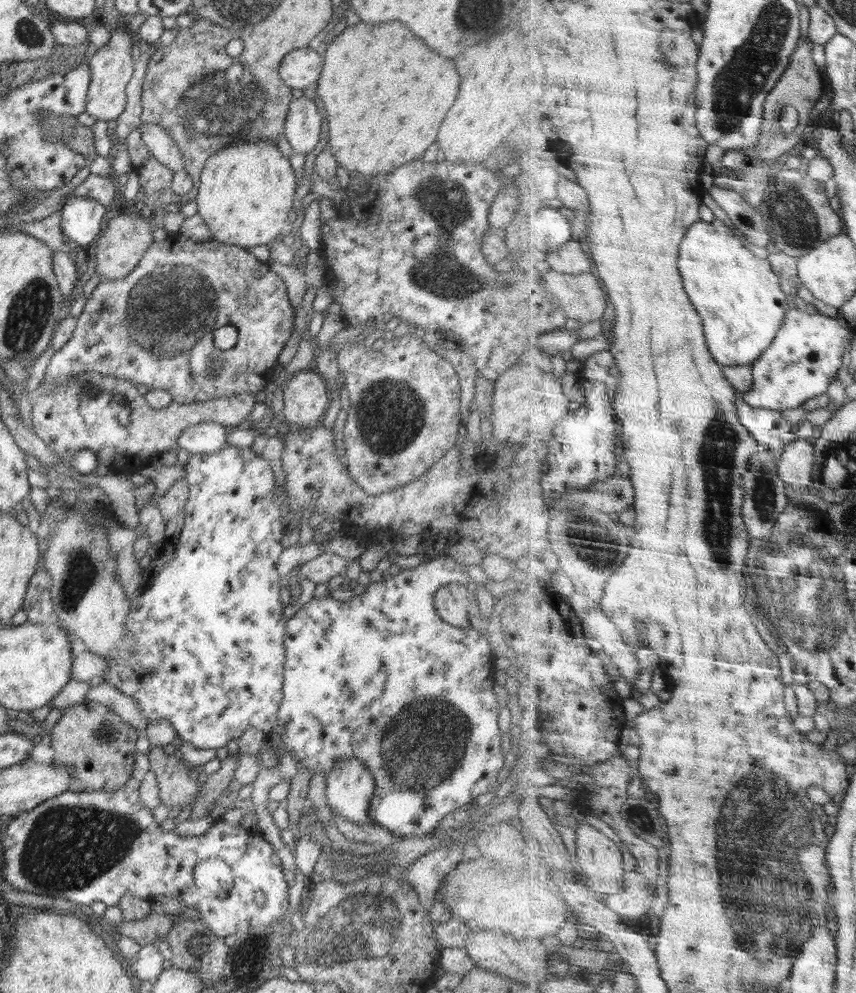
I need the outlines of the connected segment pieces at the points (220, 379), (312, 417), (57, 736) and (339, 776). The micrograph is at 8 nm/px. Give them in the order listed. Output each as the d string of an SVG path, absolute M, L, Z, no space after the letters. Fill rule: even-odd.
M169 233L163 241L154 241L146 249L146 252L141 256L140 262L136 265L136 268L128 273L128 276L116 280L105 279L92 291L92 294L87 298L82 313L78 316L77 325L71 339L59 351L55 351L51 357L50 364L45 370L42 385L45 386L45 391L49 393L65 383L70 377L75 377L83 372L94 371L104 376L116 377L118 380L127 380L134 383L135 386L142 384L142 386L148 386L149 389L167 390L171 394L172 400L178 404L229 397L241 392L257 394L263 390L268 382L272 381L274 370L279 364L278 356L280 356L283 346L295 328L294 316L293 305L287 295L281 276L276 274L264 260L256 259L249 249L224 244L216 240L196 242L183 234ZM226 324L237 328L237 343L229 350L221 350L214 346L212 336L216 328Z
M313 369L302 370L283 382L283 414L292 426L317 427L330 405L330 391L324 378Z
M87 699L83 703L66 708L62 717L51 729L50 743L54 749L53 764L67 766L73 772L72 789L84 792L104 789L108 792L114 792L117 788L123 787L133 774L138 773L134 768L134 756L136 756L136 739L139 733L110 708Z
M354 757L340 759L333 764L331 771L326 776L326 802L332 812L346 817L354 824L365 825L373 823L369 818L369 804L373 797L375 782L368 769Z

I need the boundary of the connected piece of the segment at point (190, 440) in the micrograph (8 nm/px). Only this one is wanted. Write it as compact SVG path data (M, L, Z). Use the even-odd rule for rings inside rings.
M200 423L184 429L178 437L179 448L191 453L213 453L228 447L226 434L230 428L220 423Z

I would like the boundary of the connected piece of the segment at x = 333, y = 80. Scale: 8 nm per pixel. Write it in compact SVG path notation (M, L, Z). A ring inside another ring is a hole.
M396 20L347 26L327 46L321 74L316 92L324 102L330 130L327 149L348 172L358 172L366 179L380 173L388 174L426 152L426 148L436 140L440 124L458 96L460 84L454 62L430 50Z

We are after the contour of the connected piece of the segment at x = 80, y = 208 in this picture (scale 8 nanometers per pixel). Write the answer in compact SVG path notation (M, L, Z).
M70 197L65 200L62 210L61 230L76 244L80 246L89 246L95 242L96 237L105 227L106 207L97 200L82 197Z

